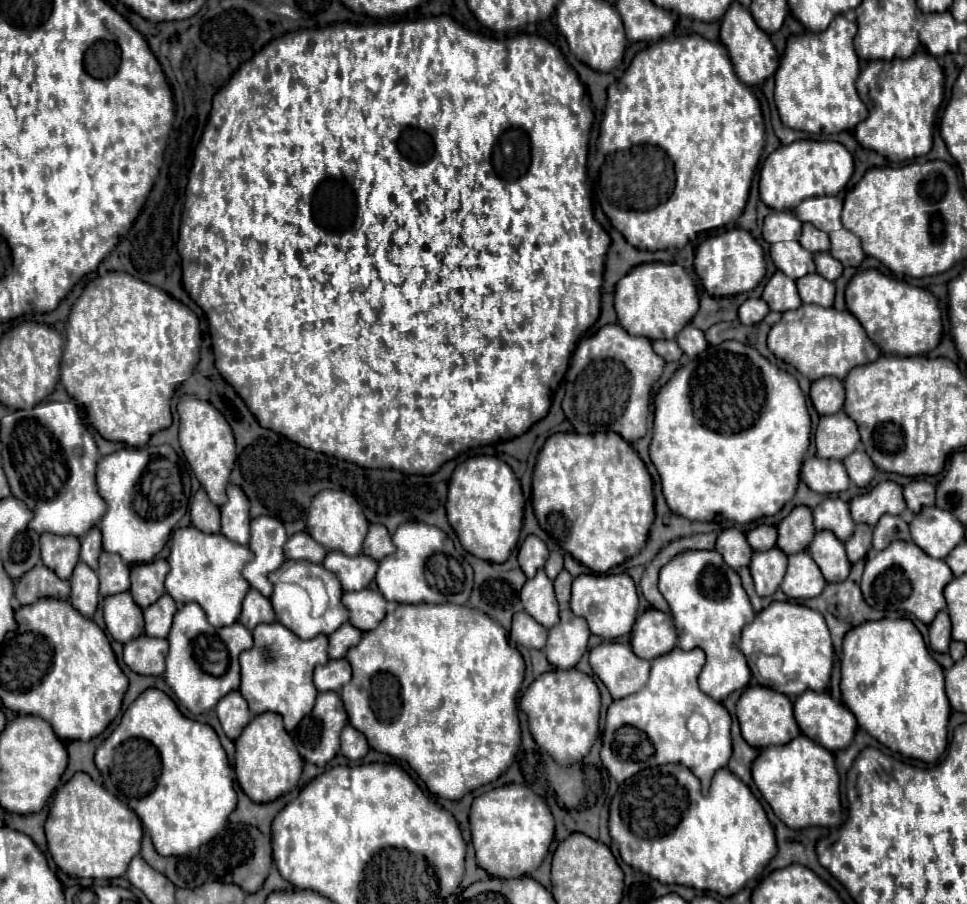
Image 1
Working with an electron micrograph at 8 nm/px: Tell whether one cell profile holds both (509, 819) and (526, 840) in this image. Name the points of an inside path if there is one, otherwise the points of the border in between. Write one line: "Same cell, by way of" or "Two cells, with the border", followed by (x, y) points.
Same cell, by way of (523, 815)

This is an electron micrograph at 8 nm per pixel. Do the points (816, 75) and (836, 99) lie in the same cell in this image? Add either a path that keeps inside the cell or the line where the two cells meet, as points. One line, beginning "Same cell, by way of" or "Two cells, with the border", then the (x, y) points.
Same cell, by way of (835, 92)

